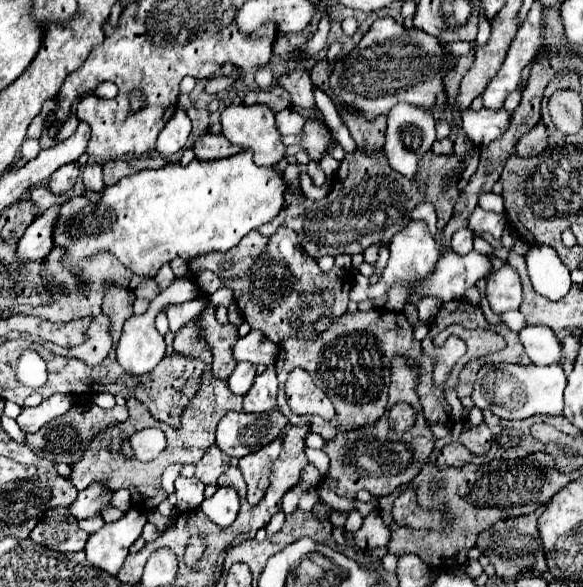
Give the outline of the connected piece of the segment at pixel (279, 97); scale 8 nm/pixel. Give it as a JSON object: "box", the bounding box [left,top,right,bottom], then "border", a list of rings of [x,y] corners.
{"box":[243,86,291,114],"border":[[[273,86],[273,88],[269,88],[269,90],[249,92],[243,102],[245,102],[245,104],[265,104],[265,106],[269,106],[275,114],[291,106],[289,92],[285,92],[281,86]]]}

